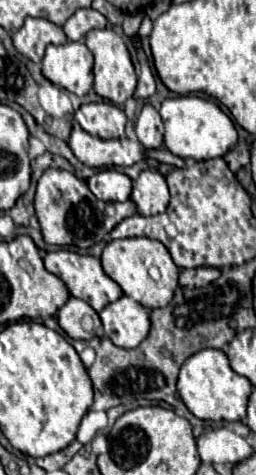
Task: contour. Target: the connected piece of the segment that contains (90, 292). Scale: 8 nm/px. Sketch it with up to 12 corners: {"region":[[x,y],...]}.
{"region":[[48,252],[46,270],[96,312],[124,292],[94,256]]}

